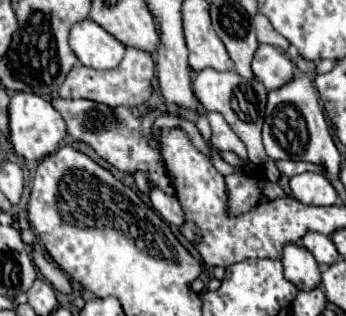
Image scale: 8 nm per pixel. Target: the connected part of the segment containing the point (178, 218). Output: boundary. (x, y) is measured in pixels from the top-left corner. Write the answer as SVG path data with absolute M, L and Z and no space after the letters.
M152 189L150 201L152 201L154 209L162 215L164 221L172 223L178 229L184 225L184 211L182 211L182 207L180 207L180 203L178 203L176 197L170 197L170 195L166 195L160 189Z

